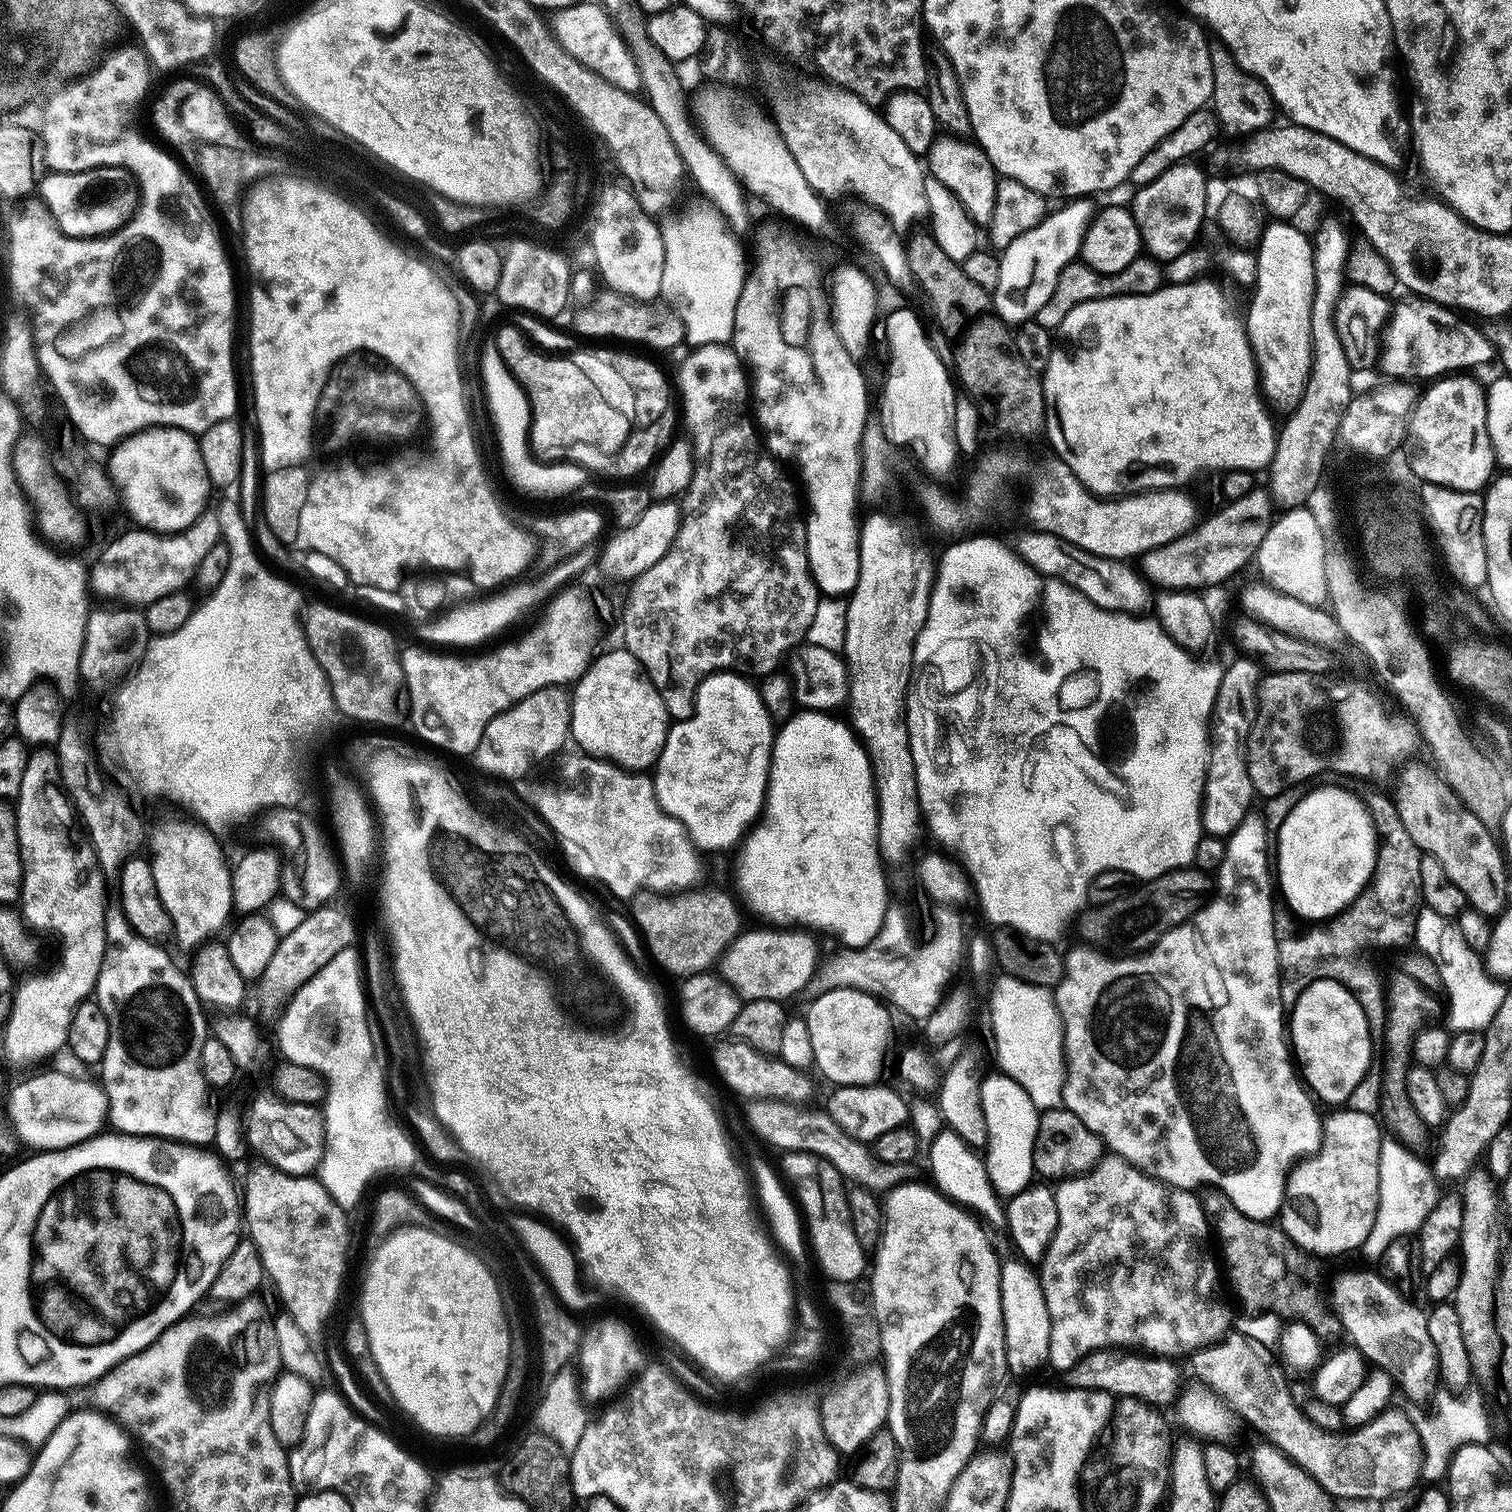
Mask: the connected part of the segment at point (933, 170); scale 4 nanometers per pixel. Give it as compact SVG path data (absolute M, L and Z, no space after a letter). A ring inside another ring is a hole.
M953 134L937 135L926 157L926 168L931 179L942 182L942 186L946 186L956 195L958 202L962 202L962 206L975 224L978 226L988 224L994 212L998 173L979 144Z

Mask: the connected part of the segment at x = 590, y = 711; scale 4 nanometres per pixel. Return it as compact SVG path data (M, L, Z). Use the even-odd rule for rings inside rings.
M627 650L620 652L604 652L593 659L579 680L575 681L570 692L572 702L571 739L581 748L581 753L598 760L607 760L619 768L627 768L629 772L643 773L651 769L660 756L662 746L668 737L670 717L662 702L662 694L650 682L644 667Z

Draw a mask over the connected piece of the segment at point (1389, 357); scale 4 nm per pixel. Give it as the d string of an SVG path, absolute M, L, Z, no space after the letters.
M1407 299L1397 308L1395 305L1391 309L1388 323L1382 329L1378 368L1388 375L1385 377L1395 378L1400 382L1428 382L1449 374L1476 370L1472 368L1480 368L1494 360L1492 344L1481 334L1475 323L1472 325L1468 321L1471 319L1461 318L1453 309L1447 308L1445 304L1435 304L1433 300Z

